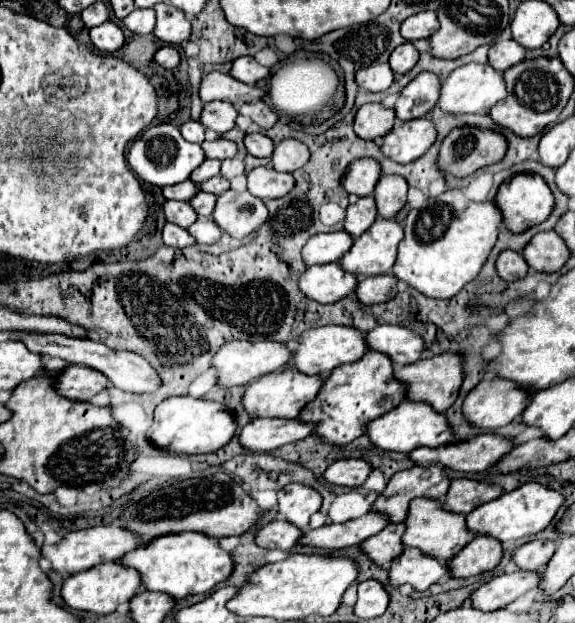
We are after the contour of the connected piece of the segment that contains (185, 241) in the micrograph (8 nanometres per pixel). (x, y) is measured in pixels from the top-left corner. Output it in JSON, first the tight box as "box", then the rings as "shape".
{"box":[162,222,194,248],"shape":[[[170,222],[162,230],[162,240],[166,246],[172,246],[172,248],[186,248],[194,244],[194,238],[184,228]]]}

